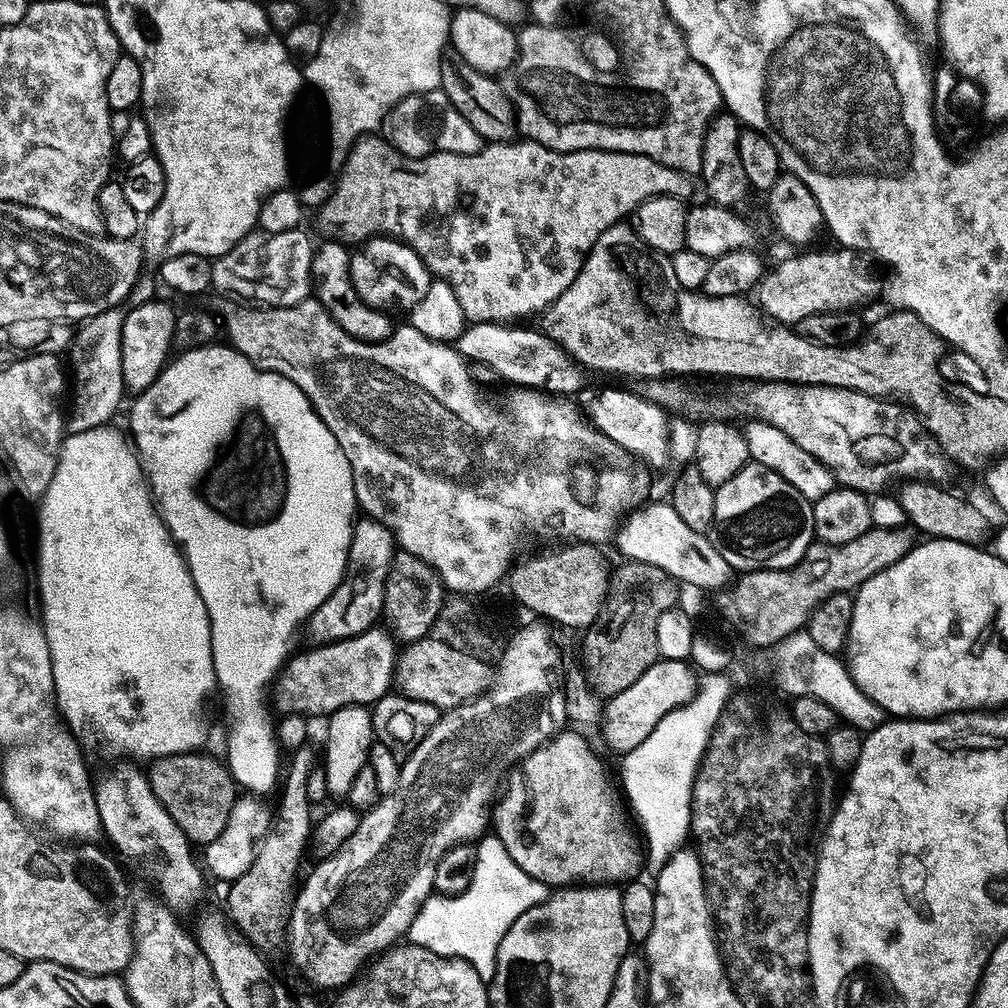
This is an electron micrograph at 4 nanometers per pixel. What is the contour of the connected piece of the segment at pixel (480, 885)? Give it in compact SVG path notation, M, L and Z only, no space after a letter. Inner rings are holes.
M495 834L479 837L475 849L476 865L468 885L455 894L429 894L425 897L416 916L410 922L406 936L411 943L422 946L434 954L447 956L451 960L463 960L475 972L477 978L491 982L496 969L498 946L506 930L510 930L510 926L514 926L514 922L518 922L518 918L522 918L526 910L538 906L546 899L550 894L550 888L549 885L530 878L530 874L526 874L526 870L522 870L522 866L518 866L518 862L514 862L510 854L506 854L506 846L502 846Z

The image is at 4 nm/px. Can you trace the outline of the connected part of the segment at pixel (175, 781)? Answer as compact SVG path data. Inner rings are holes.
M193 750L162 756L151 761L146 775L158 802L166 806L166 814L178 822L186 838L196 846L214 842L230 818L230 810L238 799L238 785L228 771L223 759L215 760L212 756L203 756L203 751Z

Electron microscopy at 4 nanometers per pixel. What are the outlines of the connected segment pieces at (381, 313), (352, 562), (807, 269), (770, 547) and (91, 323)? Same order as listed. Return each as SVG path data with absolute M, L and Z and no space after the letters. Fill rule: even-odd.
M331 238L324 245L317 247L312 254L312 281L314 296L328 313L348 334L365 340L368 344L376 344L379 340L390 338L394 331L394 323L387 311L367 304L354 288L350 274L352 252L339 239Z
M360 518L353 523L352 541L348 547L348 564L344 568L344 577L340 584L314 610L314 614L306 621L306 628L312 631L313 641L333 644L346 638L354 638L368 631L381 619L384 611L384 587L390 574L392 558L398 551L392 531L382 522Z
M837 247L835 249L836 252L808 252L812 250L804 250L801 252L804 252L801 254L801 256L792 256L789 258L789 260L784 260L781 262L780 265L777 266L776 269L765 271L764 277L760 280L760 283L757 284L754 288L754 295L756 294L756 298L754 297L755 303L758 305L758 308L761 312L764 313L765 317L767 319L782 324L785 326L798 326L802 323L803 320L806 318L810 318L814 314L822 314L823 312L840 312L843 310L852 310L855 309L857 306L856 304L860 304L863 302L863 300L868 300L871 298L872 295L877 295L878 292L878 280L876 284L876 276L874 273L871 272L870 269L868 269L869 261L865 259L863 255L859 252L853 252L850 248L841 248Z
M749 462L715 493L710 539L733 570L745 573L763 568L792 568L804 559L808 547L814 543L813 501L794 490L782 474Z
M121 307L111 308L108 311L102 311L94 315L88 321L85 321L75 331L73 341L70 345L70 357L72 356L72 368L76 384L74 386L74 402L72 410L69 409L66 418L66 428L70 434L81 433L85 430L92 430L105 427L111 423L112 416L117 412L122 396L126 394L124 379L122 378L122 356L121 356L121 336L122 326L124 325L124 312Z

